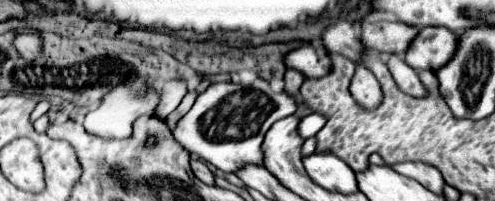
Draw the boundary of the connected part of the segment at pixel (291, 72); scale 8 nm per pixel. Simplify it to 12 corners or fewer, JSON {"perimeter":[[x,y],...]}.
{"perimeter":[[287,69],[285,91],[293,97],[299,95],[299,87],[305,75],[297,69]]}

